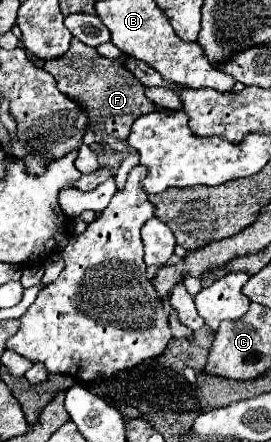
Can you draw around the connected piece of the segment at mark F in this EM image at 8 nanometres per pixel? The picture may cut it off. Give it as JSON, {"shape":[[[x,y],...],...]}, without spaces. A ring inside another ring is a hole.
{"shape":[[[79,39],[71,41],[71,47],[63,57],[45,61],[43,69],[55,77],[61,93],[71,99],[79,99],[87,107],[87,117],[91,123],[103,123],[105,131],[113,137],[127,139],[133,121],[155,111],[155,105],[143,93],[145,87],[125,69],[121,61],[101,57],[97,49],[83,45]]]}

